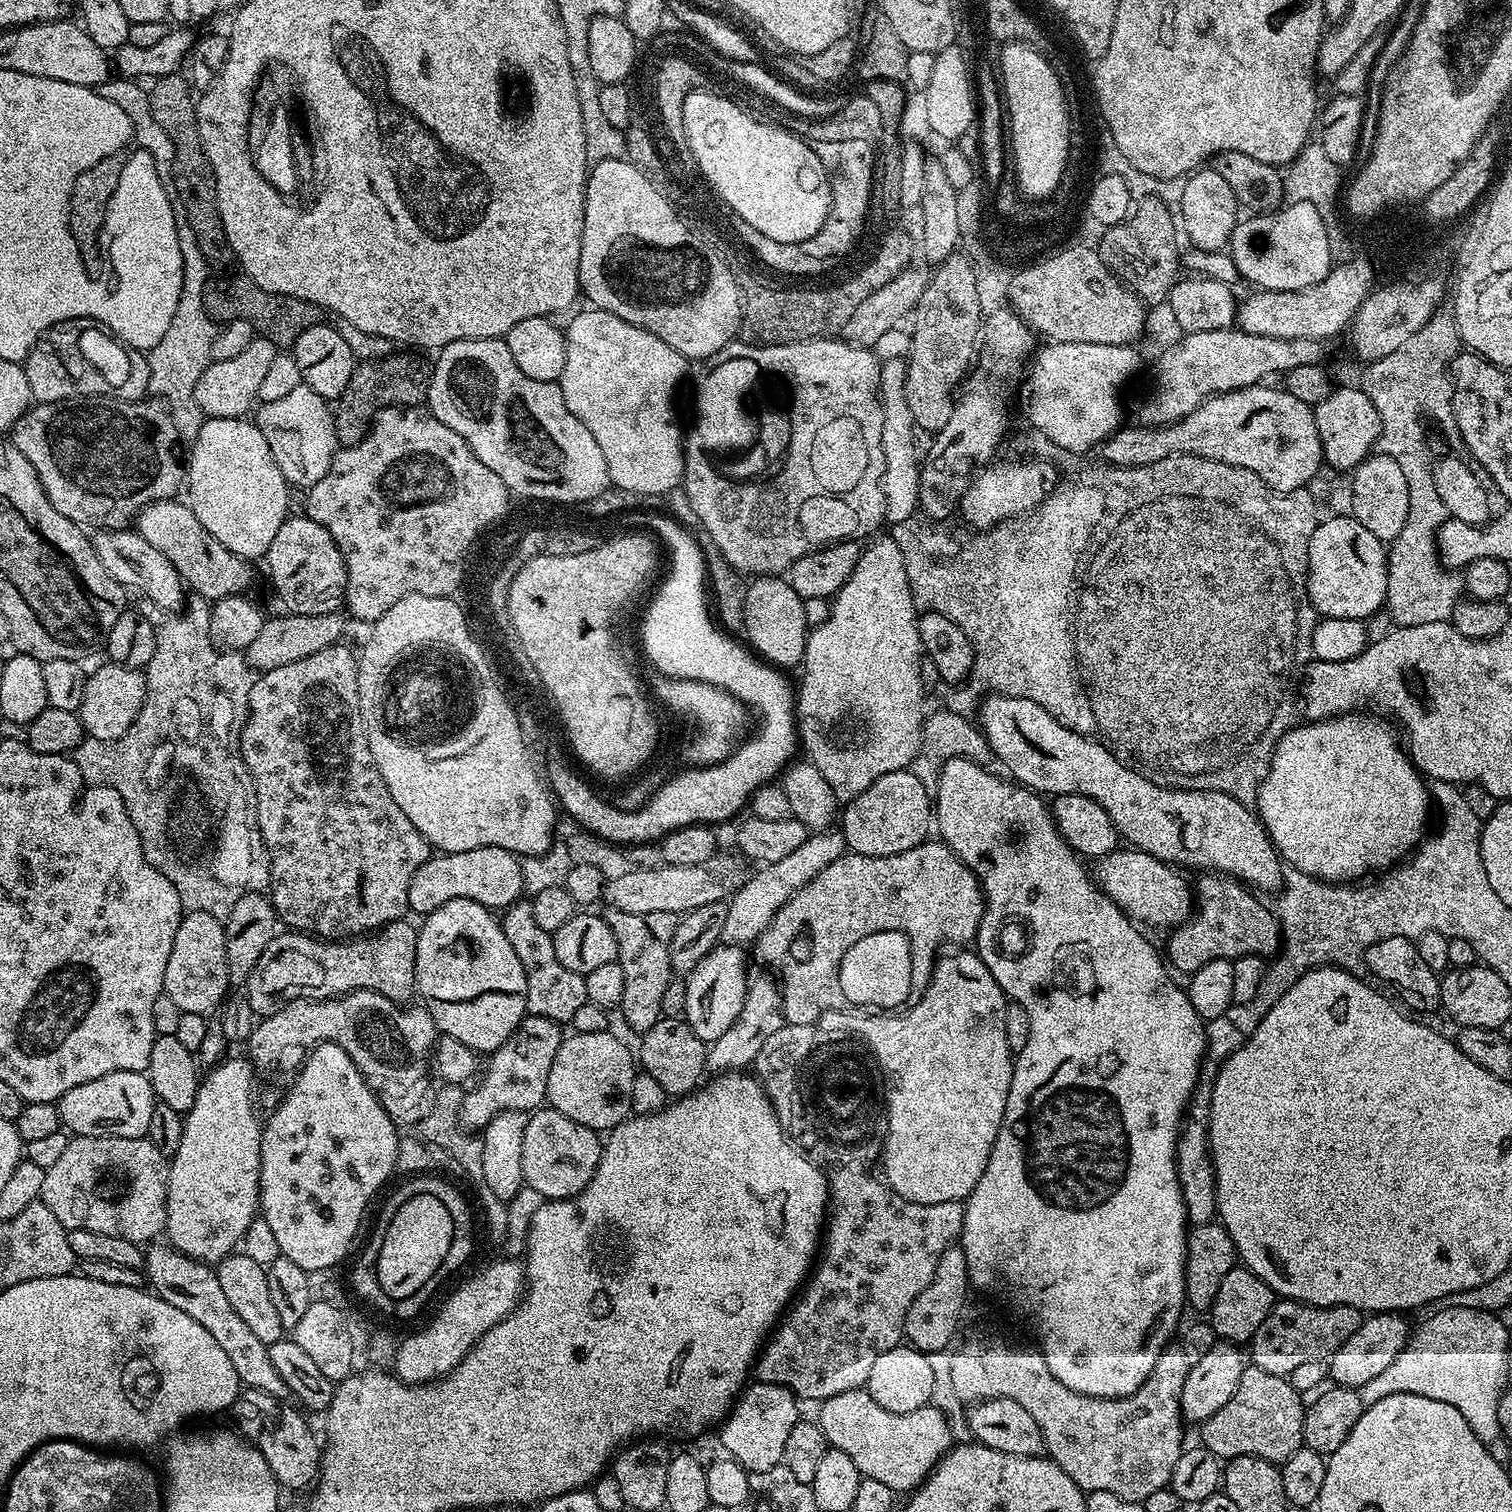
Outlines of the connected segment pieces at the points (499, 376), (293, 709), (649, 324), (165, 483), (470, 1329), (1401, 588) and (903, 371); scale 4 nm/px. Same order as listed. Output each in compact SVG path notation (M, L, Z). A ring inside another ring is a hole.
M497 338L495 340L459 340L450 342L444 348L439 349L436 365L433 363L430 368L429 388L426 399L427 411L432 413L442 426L450 426L454 434L462 434L464 441L474 450L478 462L483 462L485 466L490 466L498 478L508 487L509 493L520 496L529 496L532 500L557 500L560 504L577 504L583 506L588 500L598 497L604 490L610 487L608 471L606 470L606 458L602 455L602 449L598 447L598 442L594 442L594 434L570 414L570 406L566 406L566 398L562 398L562 390L556 382L538 382L538 378L526 378L522 370L518 370L518 362L514 362L514 354L510 354L510 346L507 339Z
M337 642L311 652L306 658L298 658L298 662L290 662L286 666L278 666L269 672L261 672L253 679L252 689L248 695L248 721L240 729L240 756L252 775L256 791L256 817L262 834L262 842L270 858L272 882L270 899L276 907L277 917L284 920L289 929L311 934L325 940L346 940L375 932L383 924L405 919L409 911L407 894L415 871L430 857L428 839L416 829L414 822L398 810L398 802L390 798L390 790L386 790L386 782L382 782L382 774L378 774L378 766L374 766L374 754L370 754L370 743L364 732L362 714L358 704L358 668L357 657L352 656L344 642Z
M627 159L598 161L591 165L588 183L584 185L584 225L582 226L582 250L578 270L580 271L580 292L588 295L589 305L606 310L626 322L638 324L641 328L650 330L650 334L662 338L666 346L674 346L674 350L678 350L678 354L687 356L689 361L707 361L709 356L718 354L718 350L722 350L727 344L737 339L740 330L740 291L736 285L736 279L732 277L732 271L712 248L688 231L684 220L681 219L671 201L663 197L656 184L647 181L640 169Z
M152 394L147 398L137 399L135 403L136 408L132 404L127 404L124 398L101 399L99 396L82 396L71 400L50 402L49 404L33 403L28 411L22 414L22 418L18 418L18 422L10 430L10 443L22 453L26 462L30 462L30 466L34 466L34 470L46 490L46 498L50 498L54 510L58 510L58 514L66 514L66 518L70 518L75 524L81 525L85 529L128 528L135 521L140 509L145 504L151 504L153 500L171 500L177 495L176 491L179 488L181 491L186 472L182 467L182 460L176 457L178 437L170 415L168 401L159 395Z
M514 1260L496 1262L466 1279L437 1307L424 1328L401 1341L395 1375L406 1384L432 1383L448 1375L481 1337L516 1308L525 1284L525 1267Z
M1420 372L1420 380L1408 384L1408 392L1368 392L1366 394L1378 412L1380 436L1377 449L1381 455L1394 458L1406 477L1410 494L1410 510L1406 526L1398 538L1389 543L1387 598L1385 611L1395 627L1422 625L1438 621L1451 621L1460 602L1459 581L1452 580L1444 569L1436 547L1436 534L1448 518L1433 480L1434 466L1430 462L1430 450L1426 432L1420 420L1422 413L1434 416L1435 422L1450 434L1456 432L1453 414L1454 388L1450 372ZM1437 526L1438 528L1432 528Z
M893 358L880 365L880 405L882 406L882 450L884 451L884 473L882 474L882 494L886 502L885 521L895 526L917 515L920 506L920 466L922 448L916 445L918 429L906 406L907 363L903 359Z

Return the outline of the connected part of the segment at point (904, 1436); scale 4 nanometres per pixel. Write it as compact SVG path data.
M855 1388L823 1401L819 1408L818 1423L829 1445L842 1450L842 1454L847 1454L854 1466L858 1466L861 1477L875 1478L877 1482L890 1486L890 1490L897 1494L915 1492L954 1444L952 1428L936 1406L910 1410L910 1414L894 1414L890 1410L882 1410L882 1406L878 1406L878 1402L874 1402L874 1398L870 1398L864 1388Z

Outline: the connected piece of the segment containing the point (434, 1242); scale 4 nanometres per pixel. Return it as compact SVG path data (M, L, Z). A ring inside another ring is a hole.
M415 1195L403 1206L396 1220L392 1220L392 1228L388 1228L388 1240L384 1240L384 1252L380 1255L380 1280L392 1296L405 1295L415 1287L432 1284L436 1271L445 1267L454 1234L450 1210L433 1195Z

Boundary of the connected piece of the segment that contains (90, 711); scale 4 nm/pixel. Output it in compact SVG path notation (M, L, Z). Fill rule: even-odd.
M104 662L101 668L91 669L78 713L85 733L94 740L122 738L122 734L130 730L134 718L138 718L138 710L142 710L145 698L146 682L143 671L111 662Z

